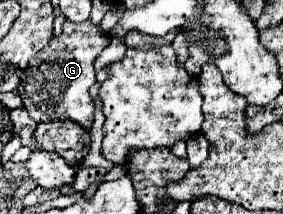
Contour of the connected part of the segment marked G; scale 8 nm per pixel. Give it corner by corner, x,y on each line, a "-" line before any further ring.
91,19
83,23
65,21
63,33
59,37
51,37
47,47
29,61
29,67
23,71
17,91
23,99
25,109
37,123
51,121
53,117
67,117
77,121
85,129
93,125
95,103
89,95
89,87
95,83
93,63
99,53
109,45
109,41
109,35
105,35
101,27
95,25

